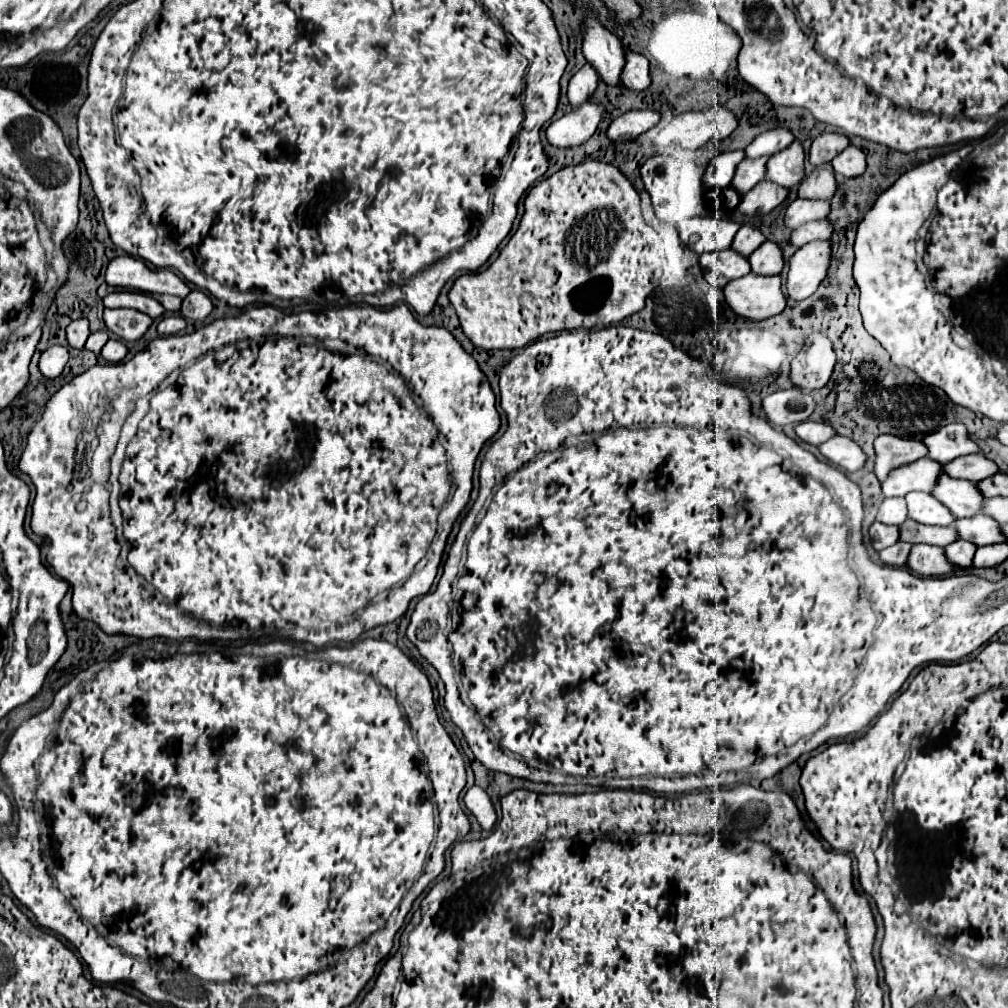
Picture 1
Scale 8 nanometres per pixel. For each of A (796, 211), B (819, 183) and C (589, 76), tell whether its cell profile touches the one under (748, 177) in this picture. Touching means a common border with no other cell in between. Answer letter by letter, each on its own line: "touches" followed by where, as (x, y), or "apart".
A: apart
B: apart
C: apart

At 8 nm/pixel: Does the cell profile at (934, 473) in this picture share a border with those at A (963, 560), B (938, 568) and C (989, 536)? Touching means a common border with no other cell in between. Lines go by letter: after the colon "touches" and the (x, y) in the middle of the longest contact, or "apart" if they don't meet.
A: apart
B: apart
C: apart

